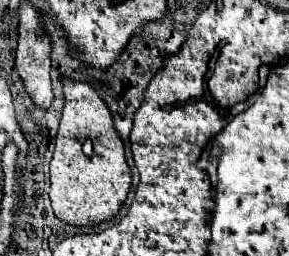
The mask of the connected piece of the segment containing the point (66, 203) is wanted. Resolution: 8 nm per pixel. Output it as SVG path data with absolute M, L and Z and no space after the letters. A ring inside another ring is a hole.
M61 76L65 106L57 132L55 154L51 160L51 190L49 198L55 214L73 226L91 226L101 220L113 218L127 198L131 188L131 172L125 162L125 148L115 130L113 116L87 82L75 82ZM91 138L93 152L83 152L83 142Z

